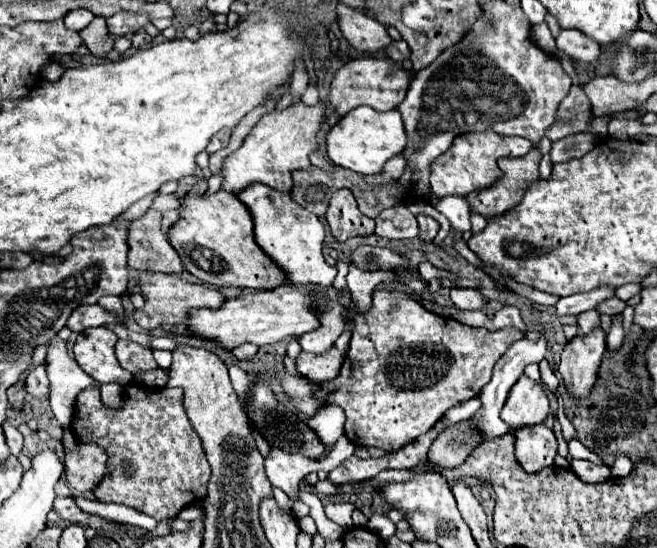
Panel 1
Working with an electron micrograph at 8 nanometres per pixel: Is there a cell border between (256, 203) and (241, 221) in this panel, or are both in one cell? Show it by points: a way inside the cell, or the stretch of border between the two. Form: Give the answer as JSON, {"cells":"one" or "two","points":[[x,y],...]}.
{"cells":"two","points":[[237,194],[239,201],[245,204],[245,207],[249,209],[251,214],[255,243],[259,245],[265,252],[265,255],[275,265]]}

